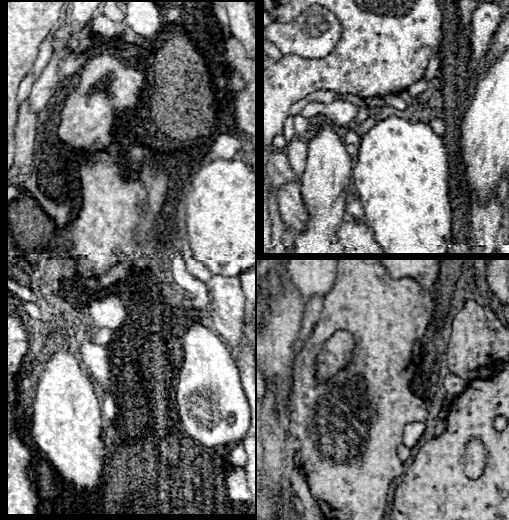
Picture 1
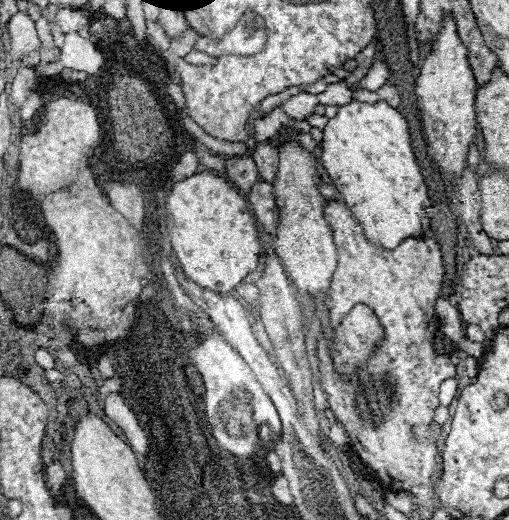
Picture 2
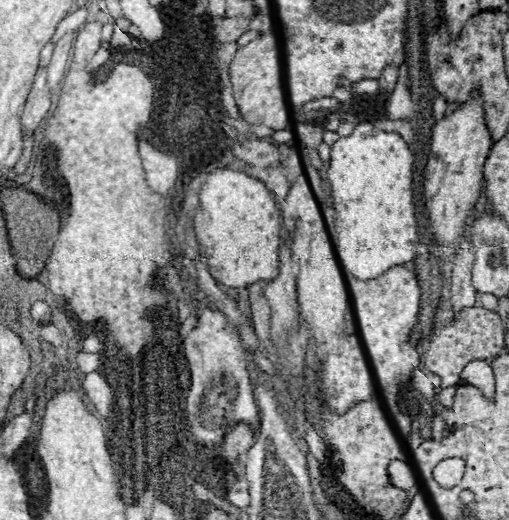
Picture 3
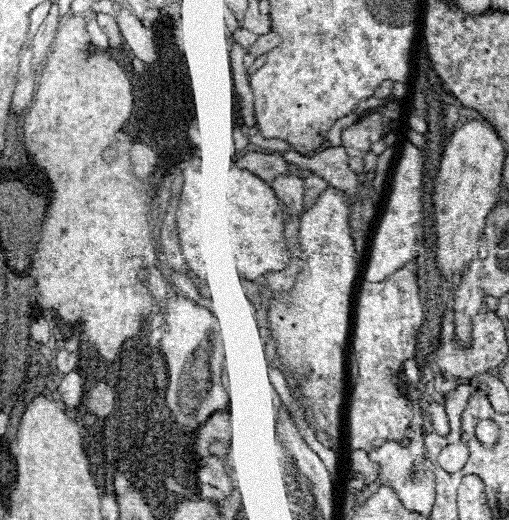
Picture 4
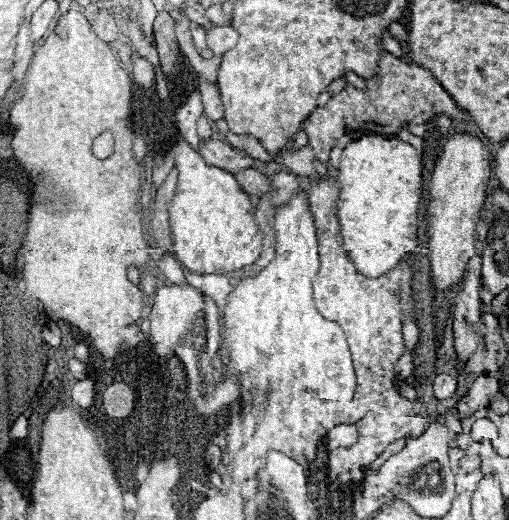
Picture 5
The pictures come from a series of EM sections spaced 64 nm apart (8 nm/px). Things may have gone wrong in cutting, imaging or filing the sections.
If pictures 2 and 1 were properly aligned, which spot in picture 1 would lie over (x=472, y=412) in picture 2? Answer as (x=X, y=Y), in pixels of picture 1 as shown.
(x=431, y=460)

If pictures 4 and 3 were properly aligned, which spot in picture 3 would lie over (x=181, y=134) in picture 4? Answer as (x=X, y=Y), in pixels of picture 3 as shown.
(x=205, y=136)

